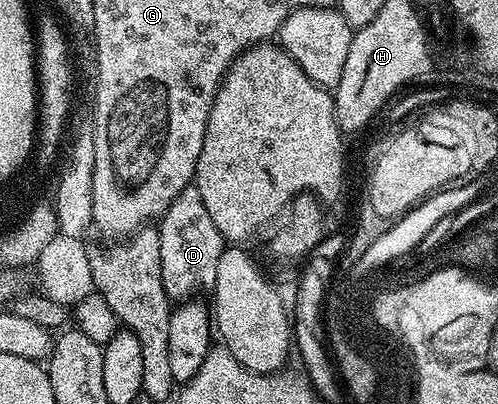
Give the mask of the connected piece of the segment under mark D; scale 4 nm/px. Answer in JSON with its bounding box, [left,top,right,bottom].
[158,185,227,301]

